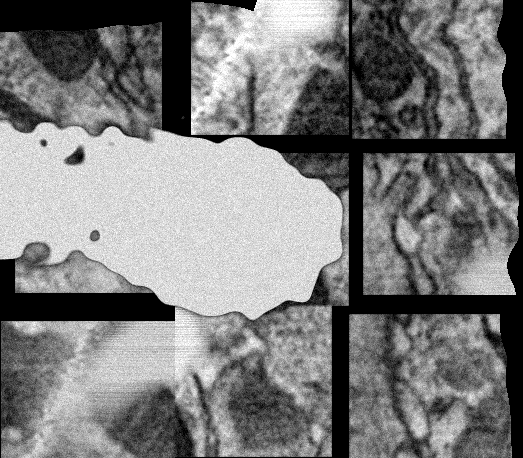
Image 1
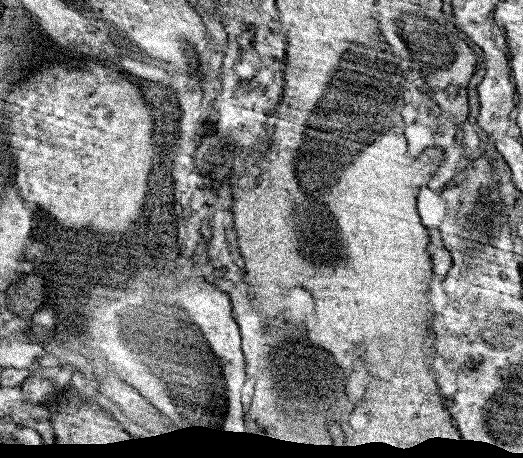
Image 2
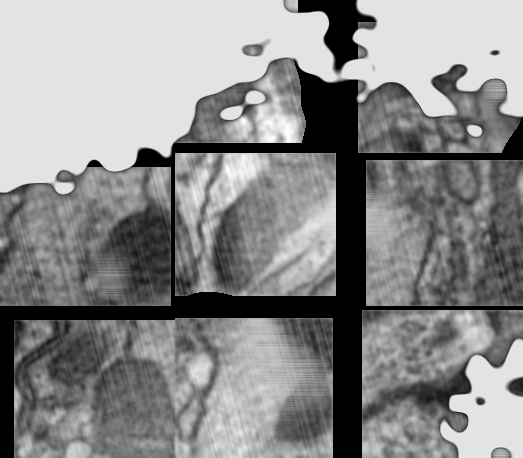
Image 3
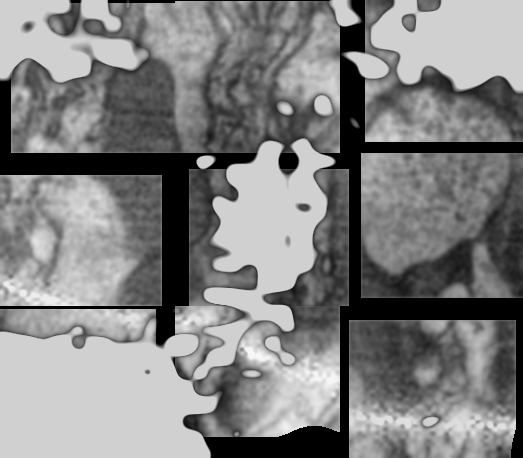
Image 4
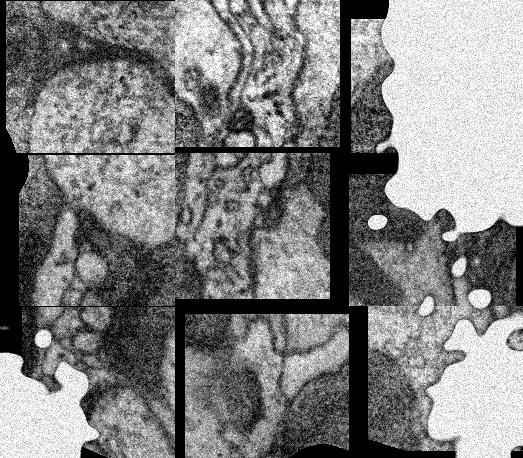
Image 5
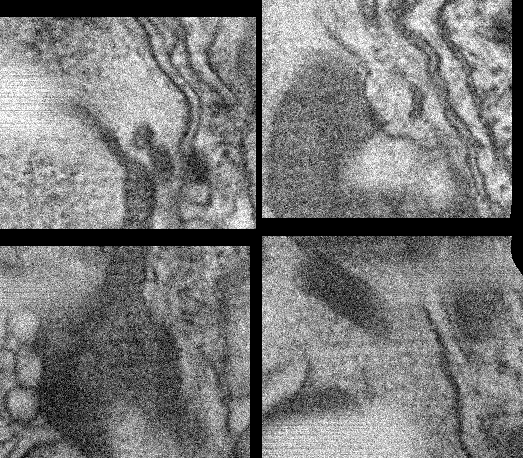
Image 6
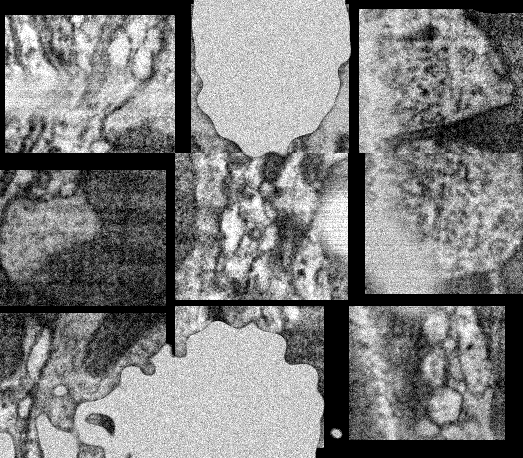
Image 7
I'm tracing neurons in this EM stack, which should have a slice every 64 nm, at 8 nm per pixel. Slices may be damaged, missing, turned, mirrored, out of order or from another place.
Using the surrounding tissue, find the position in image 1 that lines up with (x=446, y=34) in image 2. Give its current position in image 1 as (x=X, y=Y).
(x=397, y=57)

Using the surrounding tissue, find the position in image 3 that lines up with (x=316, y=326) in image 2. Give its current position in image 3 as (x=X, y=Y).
(x=143, y=194)

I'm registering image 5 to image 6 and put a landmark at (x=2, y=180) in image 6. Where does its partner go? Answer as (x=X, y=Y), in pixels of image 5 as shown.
(x=65, y=118)

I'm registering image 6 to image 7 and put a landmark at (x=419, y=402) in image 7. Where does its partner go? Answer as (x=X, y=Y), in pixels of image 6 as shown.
(x=46, y=399)

